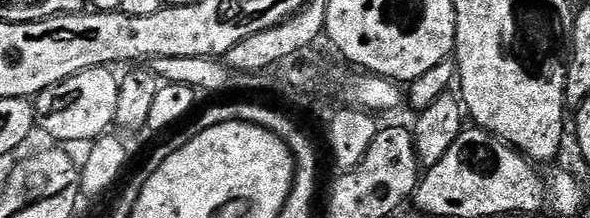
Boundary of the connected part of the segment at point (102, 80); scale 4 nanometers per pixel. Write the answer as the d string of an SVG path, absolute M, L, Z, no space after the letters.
M109 67L89 68L69 76L58 84L39 92L33 97L34 118L37 127L52 134L58 142L70 139L90 139L95 141L114 124L119 77L113 76Z

